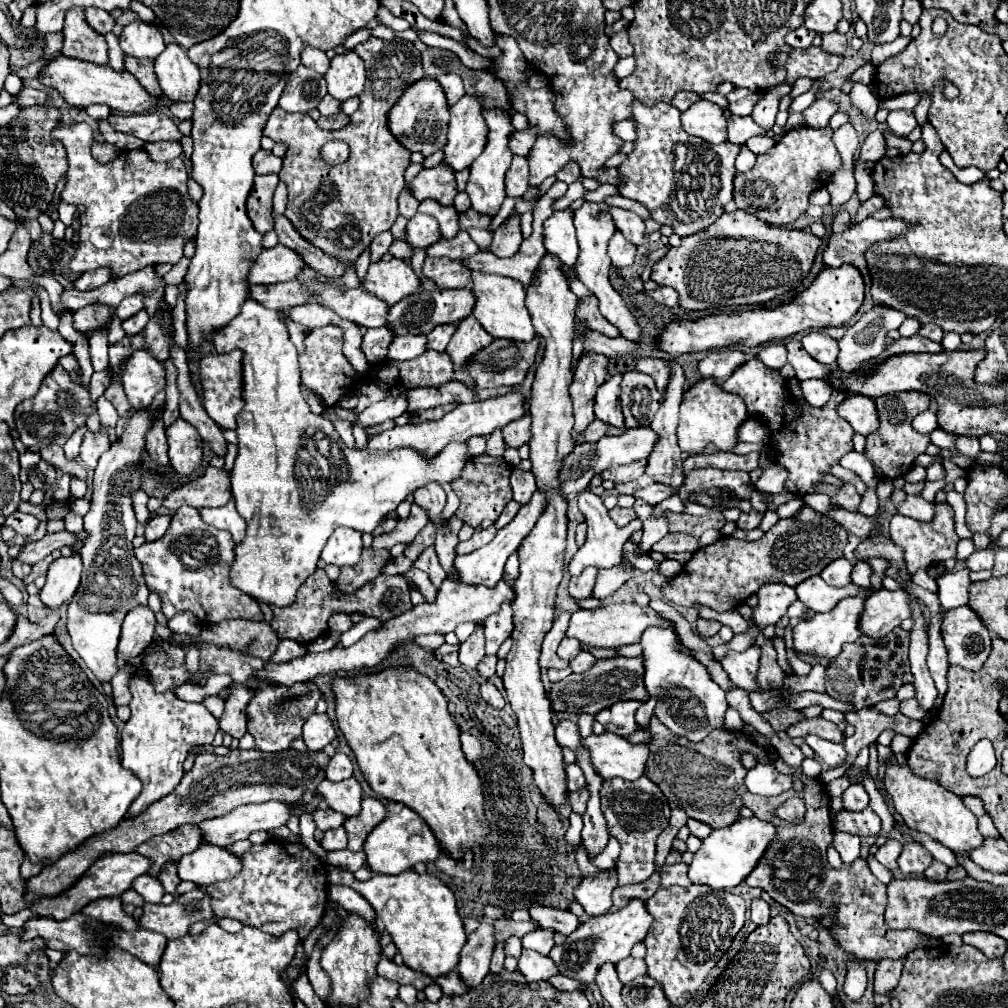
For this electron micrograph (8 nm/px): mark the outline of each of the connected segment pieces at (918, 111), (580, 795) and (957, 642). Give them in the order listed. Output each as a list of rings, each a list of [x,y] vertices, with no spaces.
[[[924,94],[924,96],[921,96],[918,105],[914,108],[914,114],[920,126],[922,126],[928,121],[927,116],[930,104],[930,96],[928,96],[928,94]]]
[[[582,788],[578,792],[570,792],[570,806],[572,806],[572,812],[576,814],[584,814],[586,812],[586,802],[588,802],[588,790]]]
[[[960,606],[954,610],[948,610],[942,622],[942,638],[946,644],[946,650],[950,654],[950,664],[962,666],[970,672],[980,672],[984,668],[984,662],[990,656],[990,632],[984,626],[984,622],[980,620],[980,616],[976,616],[976,612],[972,612],[968,606]]]

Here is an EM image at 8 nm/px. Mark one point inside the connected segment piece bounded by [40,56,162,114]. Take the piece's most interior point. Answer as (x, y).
(81, 83)

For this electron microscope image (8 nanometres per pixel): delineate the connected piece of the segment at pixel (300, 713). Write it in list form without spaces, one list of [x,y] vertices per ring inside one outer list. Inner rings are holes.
[[[262,682],[256,690],[254,700],[250,700],[248,712],[248,732],[256,738],[256,748],[262,752],[280,752],[292,748],[292,742],[302,736],[302,726],[308,716],[314,714],[316,702],[320,700],[320,690],[314,682],[298,682],[288,686]]]

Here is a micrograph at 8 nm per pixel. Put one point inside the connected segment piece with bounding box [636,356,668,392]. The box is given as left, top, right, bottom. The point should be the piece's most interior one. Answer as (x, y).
(657, 368)

